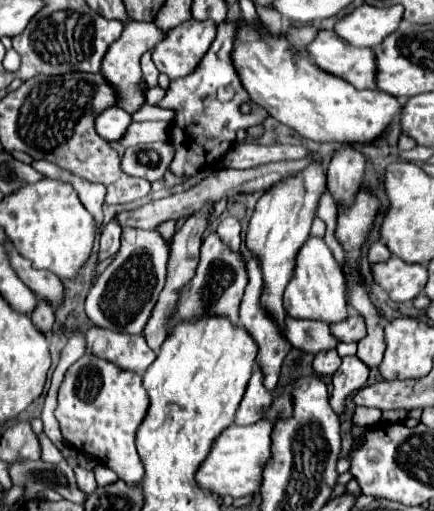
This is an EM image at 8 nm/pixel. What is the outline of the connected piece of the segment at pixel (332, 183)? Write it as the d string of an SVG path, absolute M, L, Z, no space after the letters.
M351 146L337 150L327 170L327 192L337 206L351 206L361 188L365 158Z

